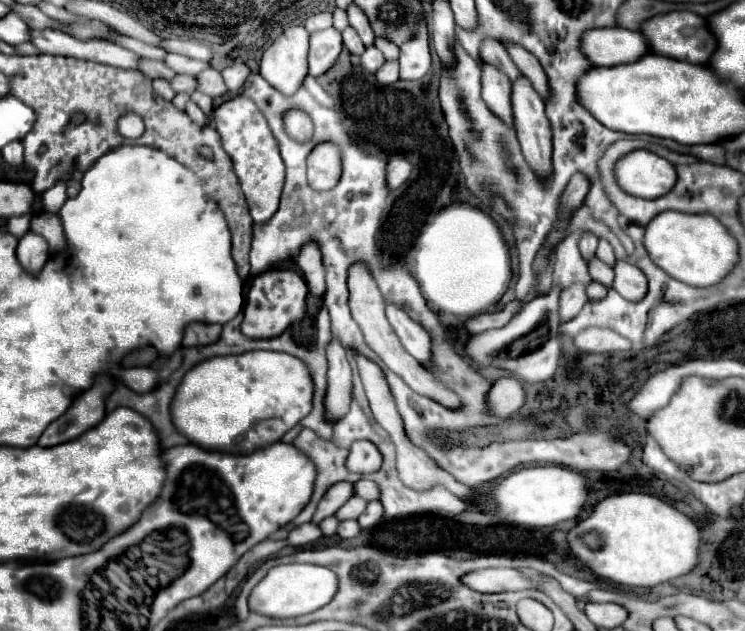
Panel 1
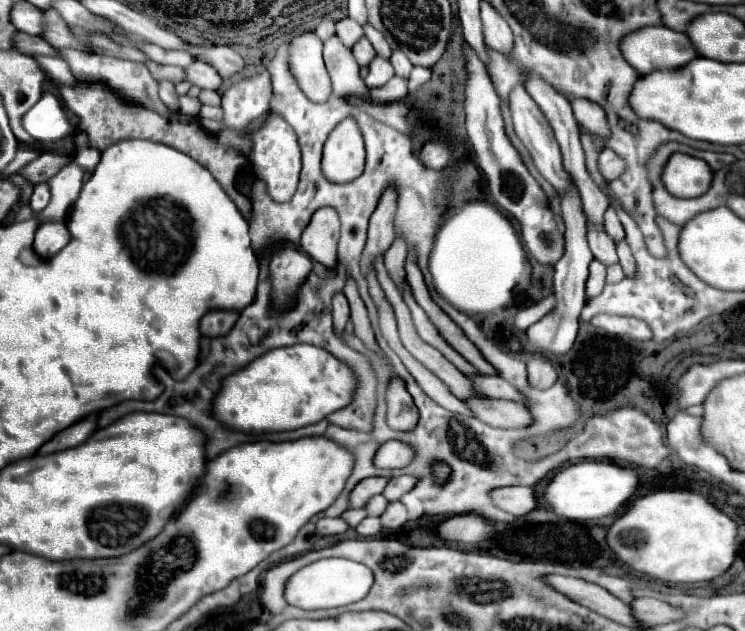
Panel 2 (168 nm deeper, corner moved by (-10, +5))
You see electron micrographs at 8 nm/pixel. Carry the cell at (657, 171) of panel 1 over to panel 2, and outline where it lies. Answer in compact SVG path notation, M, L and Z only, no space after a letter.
M673 153L663 167L661 179L667 191L675 197L699 197L709 189L711 169L701 159L685 153Z

